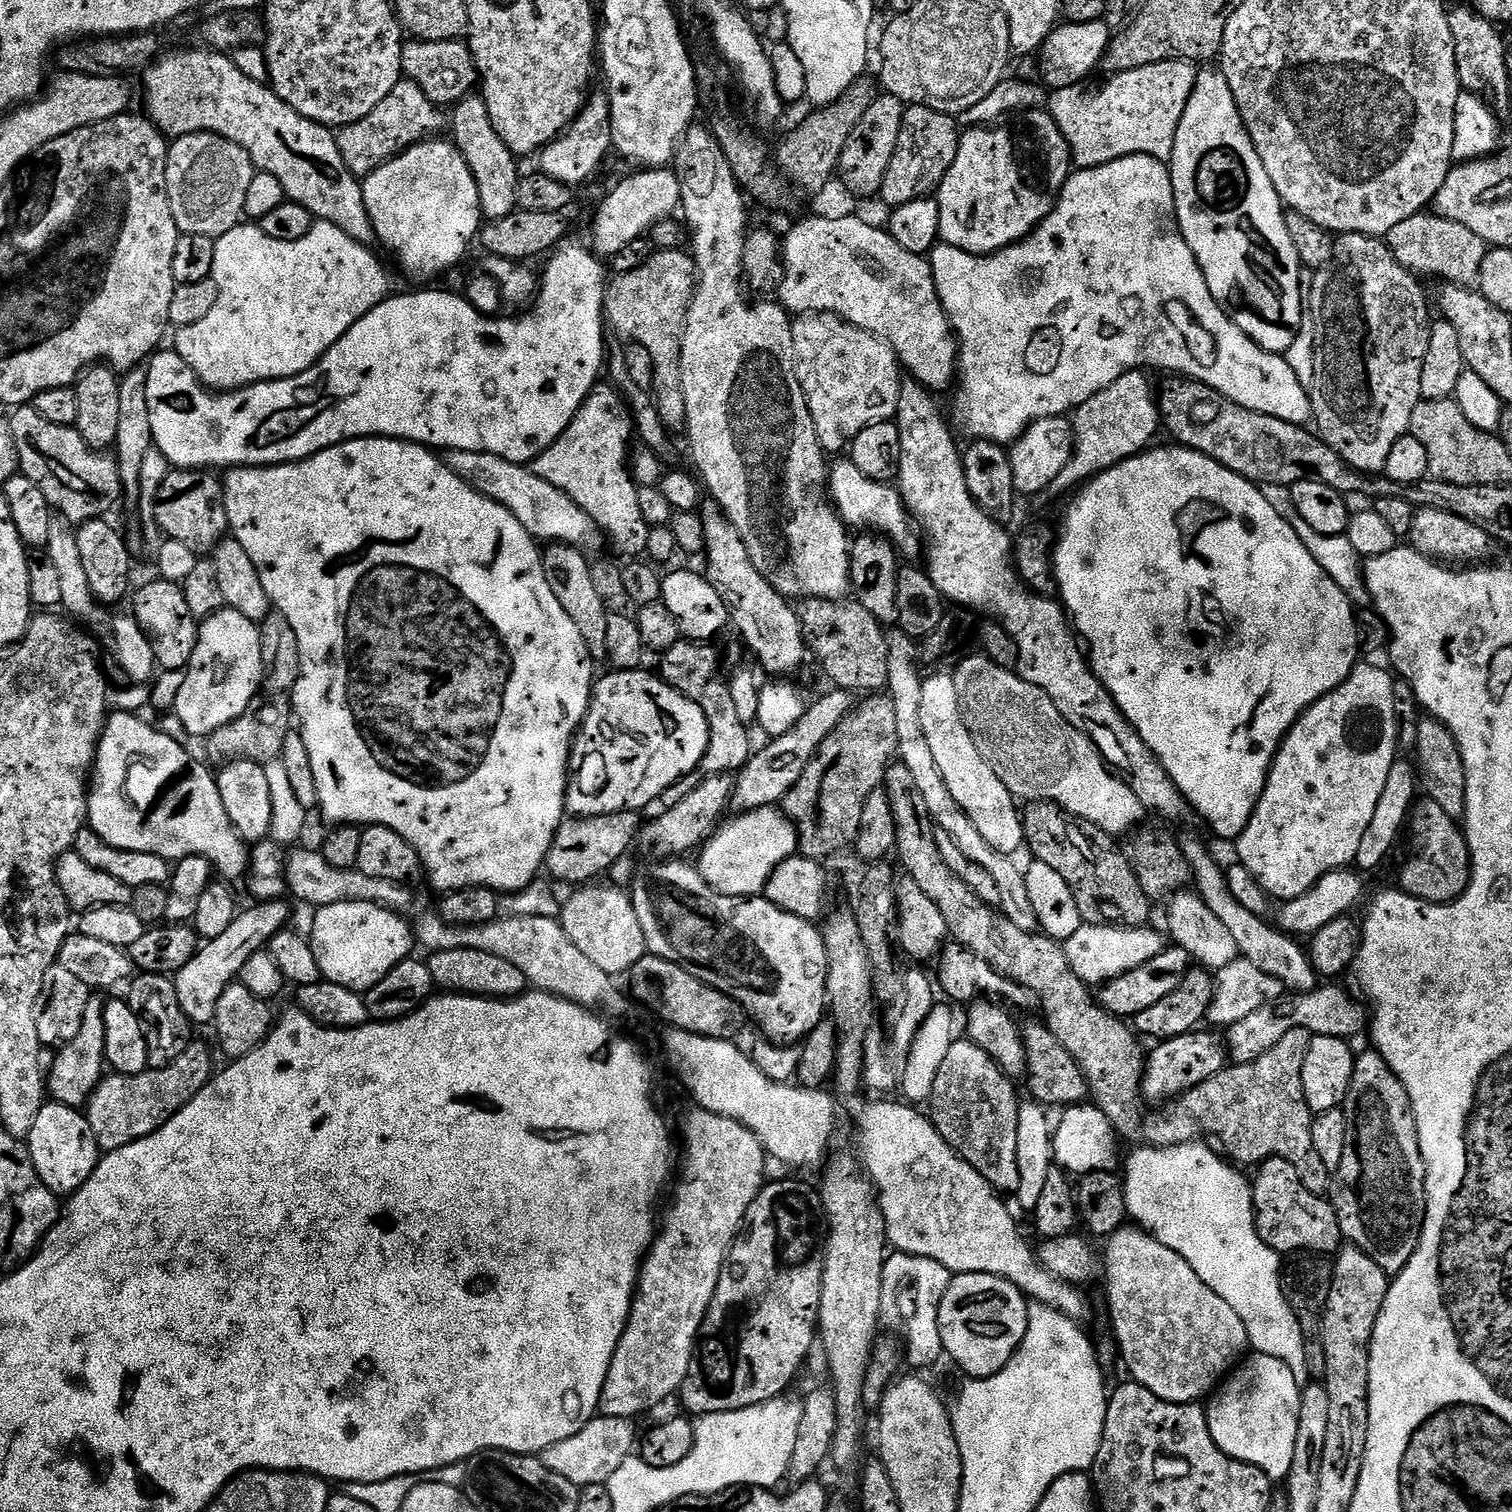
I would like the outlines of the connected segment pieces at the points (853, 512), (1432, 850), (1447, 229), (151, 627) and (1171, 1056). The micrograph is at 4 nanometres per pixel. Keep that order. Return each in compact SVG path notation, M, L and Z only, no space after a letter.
M844 458L841 464L833 463L830 470L832 496L835 501L838 500L836 504L846 524L853 529L868 528L864 530L875 530L877 533L886 534L888 540L900 546L904 544L908 552L919 550L920 540L912 536L913 521L910 519L904 497L891 483L870 479L866 474L862 474L862 470L858 470L858 466L854 466L848 458Z
M1421 799L1414 809L1414 820L1424 824L1424 849L1405 866L1399 887L1431 904L1450 904L1460 899L1469 886L1470 869L1473 867L1469 837L1436 800Z
M1419 212L1416 216L1406 218L1406 222L1398 222L1394 230L1390 230L1386 243L1395 253L1401 264L1421 277L1445 276L1445 281L1461 286L1472 286L1481 278L1484 261L1490 251L1487 240L1470 230L1462 222L1448 220L1446 216Z
M153 578L149 584L144 584L131 597L134 619L140 625L147 643L150 645L151 655L168 672L179 673L187 669L192 662L192 655L196 645L200 643L201 625L198 617L192 612L186 600L186 594L180 584L169 580Z
M1193 1030L1182 1034L1178 1038L1170 1038L1155 1045L1156 1049L1151 1049L1150 1057L1146 1062L1146 1073L1143 1081L1143 1093L1145 1097L1152 1096L1172 1096L1171 1098L1179 1098L1185 1092L1191 1091L1192 1088L1204 1084L1208 1079L1214 1078L1218 1073L1223 1071L1229 1063L1230 1056L1226 1051L1226 1044L1223 1039L1220 1040L1212 1032L1204 1032L1205 1030Z

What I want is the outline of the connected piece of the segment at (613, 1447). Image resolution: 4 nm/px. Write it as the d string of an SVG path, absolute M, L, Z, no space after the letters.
M597 1415L596 1419L590 1421L586 1426L582 1426L582 1430L578 1430L578 1434L574 1434L574 1438L566 1438L566 1442L558 1442L554 1446L550 1446L542 1454L542 1459L550 1470L554 1470L554 1474L562 1474L570 1482L574 1482L577 1486L587 1486L590 1484L607 1485L608 1479L614 1474L614 1470L618 1470L618 1466L622 1466L622 1462L626 1462L628 1456L633 1455L635 1446L638 1444L638 1436L636 1440L636 1428L633 1421L629 1418L618 1418L617 1416Z

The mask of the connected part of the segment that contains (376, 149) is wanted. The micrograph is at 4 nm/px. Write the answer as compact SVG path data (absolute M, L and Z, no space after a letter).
M401 78L398 86L394 86L394 90L390 90L390 94L382 98L382 102L378 102L378 106L374 106L366 118L339 129L338 143L346 166L357 178L363 178L412 145L443 133L440 131L444 126L446 128L446 120L444 124L444 116L440 112L443 111L420 89L416 81Z

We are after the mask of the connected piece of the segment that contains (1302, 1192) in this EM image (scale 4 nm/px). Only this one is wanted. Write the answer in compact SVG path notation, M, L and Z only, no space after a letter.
M1282 1156L1270 1157L1259 1165L1258 1170L1260 1188L1258 1184L1254 1196L1256 1226L1277 1252L1300 1254L1307 1250L1312 1254L1330 1254L1326 1252L1335 1253L1345 1243L1344 1232L1340 1229L1340 1216L1331 1199L1312 1193L1295 1163Z

